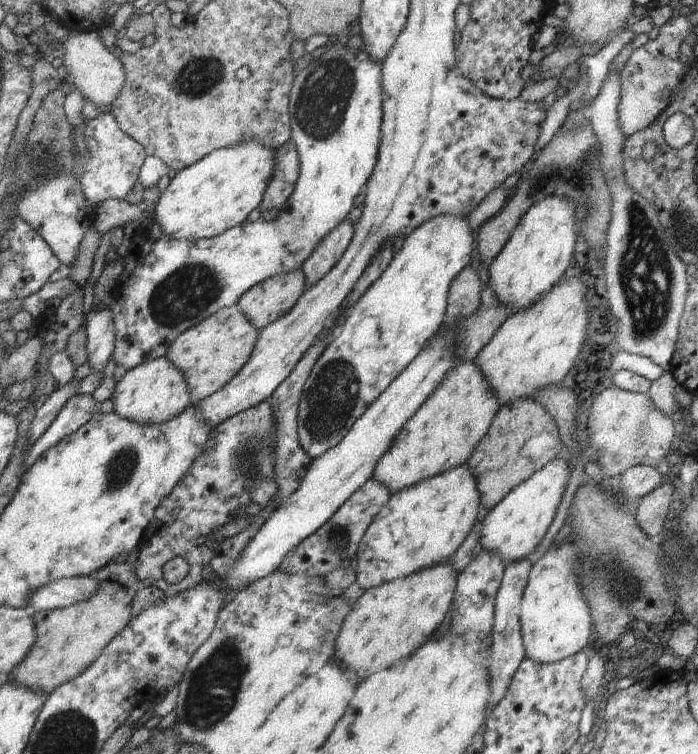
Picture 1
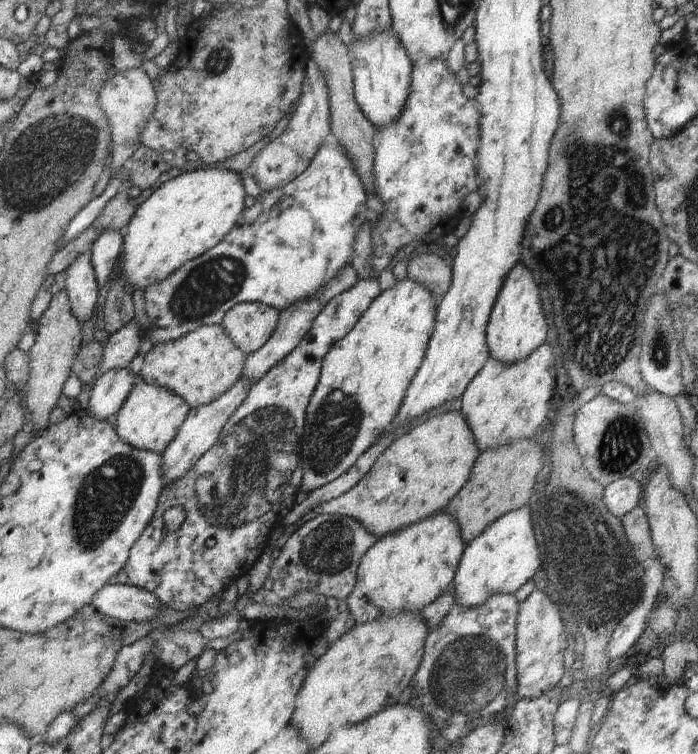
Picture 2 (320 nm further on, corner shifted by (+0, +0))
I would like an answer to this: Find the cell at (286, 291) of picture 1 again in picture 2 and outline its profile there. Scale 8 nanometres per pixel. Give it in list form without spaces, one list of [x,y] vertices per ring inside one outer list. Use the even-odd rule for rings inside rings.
[[[242,302],[226,312],[221,326],[232,342],[248,356],[270,340],[279,320],[280,310],[276,308],[260,302]]]

